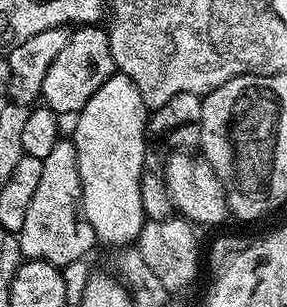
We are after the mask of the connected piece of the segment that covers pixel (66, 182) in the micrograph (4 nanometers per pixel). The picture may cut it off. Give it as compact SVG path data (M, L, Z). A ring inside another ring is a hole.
M61 137L57 145L45 157L41 165L41 178L37 180L37 190L29 200L29 210L25 212L25 225L17 232L19 253L24 260L36 259L51 263L54 267L65 268L70 262L78 259L86 260L90 251L97 247L97 240L93 233L93 225L83 212L83 190L81 189L81 173L77 165L77 149L70 138Z

